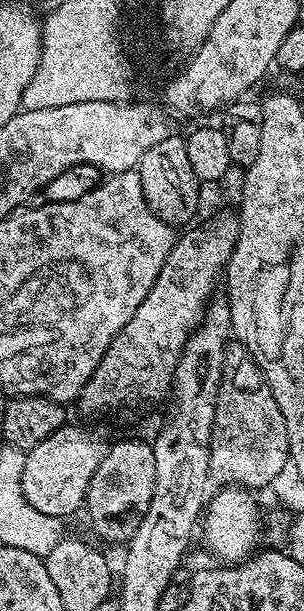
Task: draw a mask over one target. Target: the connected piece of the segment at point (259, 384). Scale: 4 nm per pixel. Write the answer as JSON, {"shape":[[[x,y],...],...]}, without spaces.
{"shape":[[[235,342],[229,343],[222,362],[222,378],[216,395],[214,410],[214,430],[210,438],[209,477],[217,480],[220,486],[239,486],[249,490],[267,489],[274,482],[274,477],[286,466],[288,461],[288,443],[286,442],[286,418],[270,394],[270,386],[254,358],[244,347]]]}

